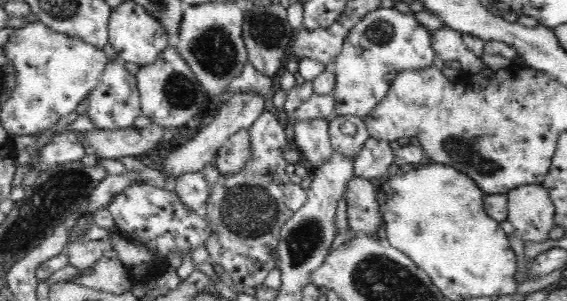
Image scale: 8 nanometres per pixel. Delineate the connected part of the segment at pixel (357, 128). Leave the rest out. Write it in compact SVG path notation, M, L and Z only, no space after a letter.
M337 116L329 122L329 135L335 152L352 159L371 137L364 119L358 116Z

